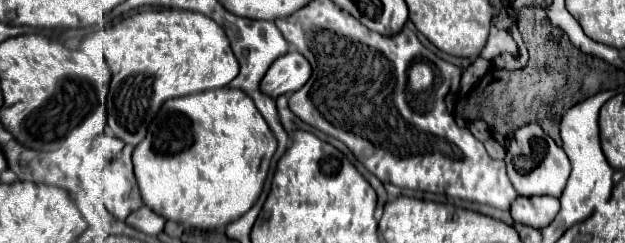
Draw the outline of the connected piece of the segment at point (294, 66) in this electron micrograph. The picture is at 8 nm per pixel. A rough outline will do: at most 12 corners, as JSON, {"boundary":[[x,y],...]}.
{"boundary":[[296,50],[280,56],[260,82],[272,98],[300,90],[312,66]]}

